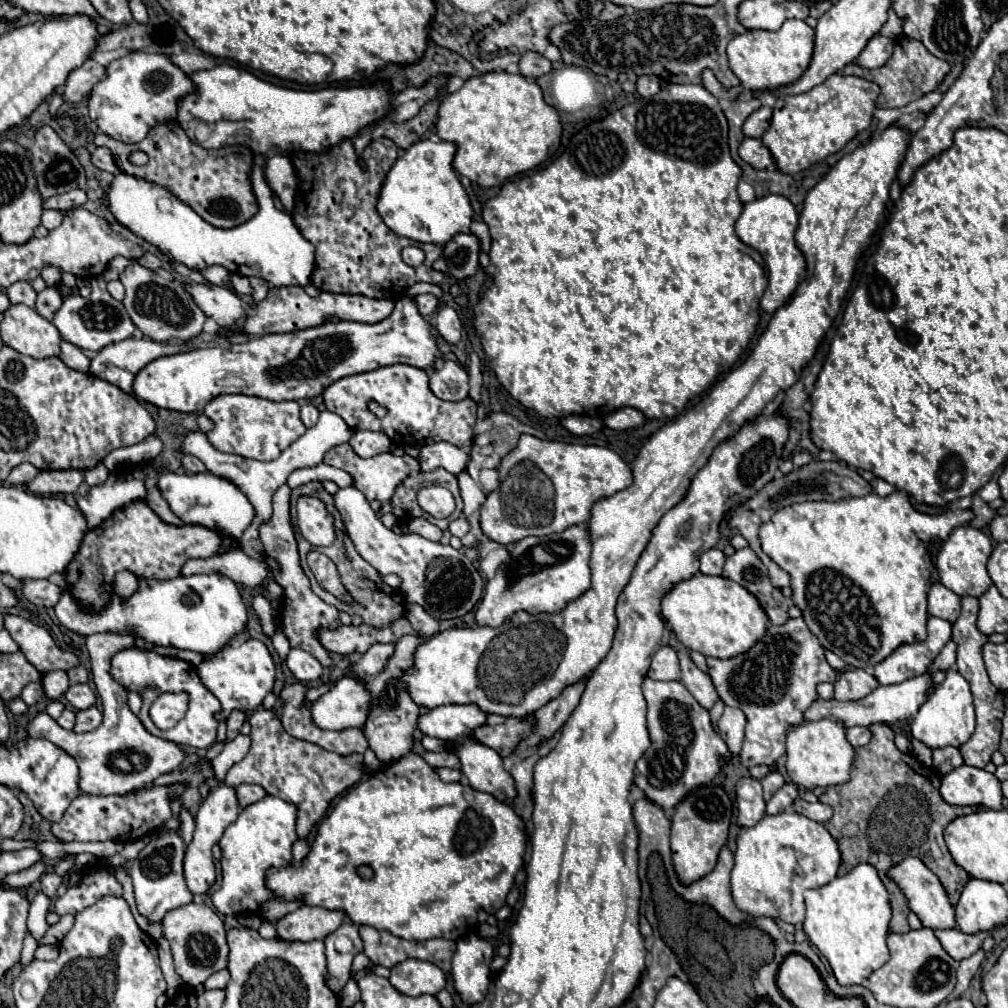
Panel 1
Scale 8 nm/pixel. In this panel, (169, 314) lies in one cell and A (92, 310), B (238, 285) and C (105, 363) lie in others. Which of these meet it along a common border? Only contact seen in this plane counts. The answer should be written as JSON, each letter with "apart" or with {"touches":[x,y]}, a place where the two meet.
{"A":{"touches":[128,314]},"B":"apart","C":{"touches":[165,341]}}

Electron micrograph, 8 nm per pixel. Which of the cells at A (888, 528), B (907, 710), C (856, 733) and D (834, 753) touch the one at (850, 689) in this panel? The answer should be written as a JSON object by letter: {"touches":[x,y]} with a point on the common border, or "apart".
{"A":{"touches":[857,668]},"B":{"touches":[857,699]},"C":"apart","D":"apart"}

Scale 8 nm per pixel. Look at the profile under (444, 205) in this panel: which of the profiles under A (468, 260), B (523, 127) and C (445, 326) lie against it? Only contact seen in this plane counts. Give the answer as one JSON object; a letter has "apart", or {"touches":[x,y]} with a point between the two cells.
{"A":{"touches":[455,235]},"B":{"touches":[453,157]},"C":"apart"}

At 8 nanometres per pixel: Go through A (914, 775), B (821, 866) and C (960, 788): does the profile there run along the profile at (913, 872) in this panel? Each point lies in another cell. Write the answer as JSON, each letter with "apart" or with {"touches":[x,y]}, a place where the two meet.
{"A":{"touches":[928,869]},"B":"apart","C":"apart"}

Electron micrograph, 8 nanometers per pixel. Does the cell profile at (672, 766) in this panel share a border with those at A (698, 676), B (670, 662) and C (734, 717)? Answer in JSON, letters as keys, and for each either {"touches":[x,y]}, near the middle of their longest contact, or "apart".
{"A":{"touches":[693,696]},"B":{"touches":[661,680]},"C":{"touches":[724,743]}}

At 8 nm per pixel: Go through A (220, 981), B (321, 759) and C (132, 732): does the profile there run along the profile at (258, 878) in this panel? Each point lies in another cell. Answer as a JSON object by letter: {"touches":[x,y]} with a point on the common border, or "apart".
{"A":"apart","B":{"touches":[295,822]},"C":"apart"}

